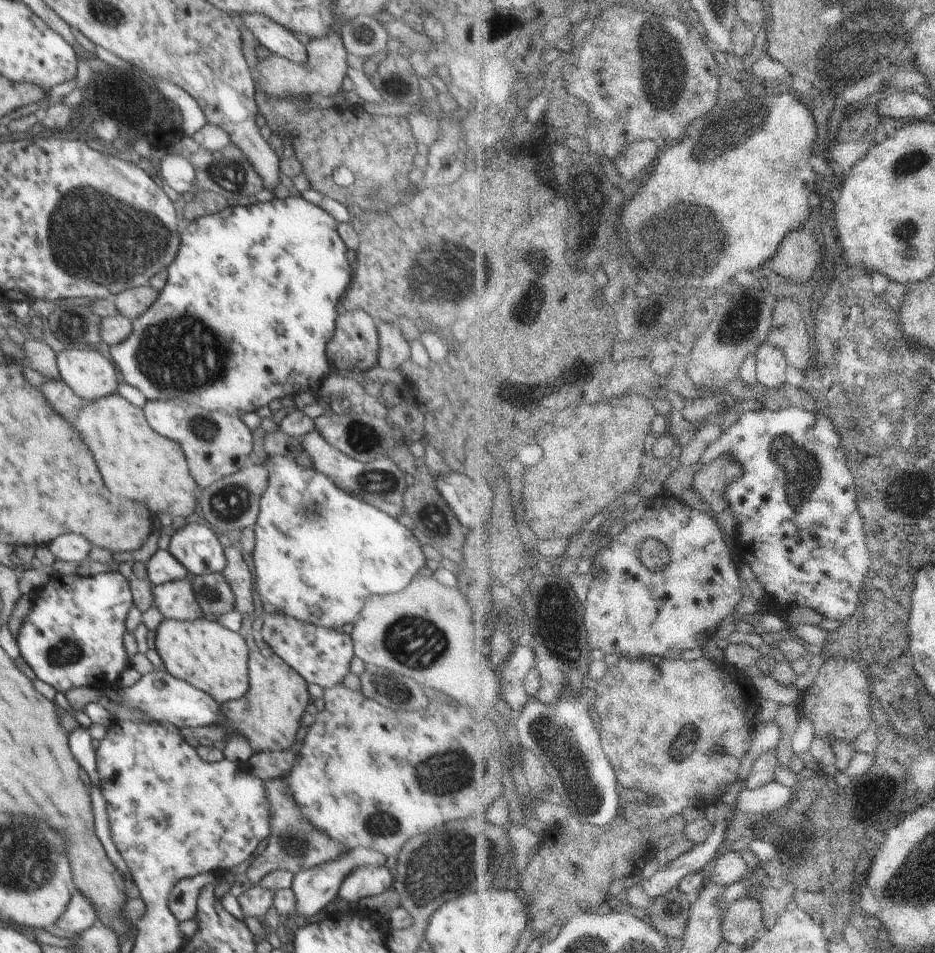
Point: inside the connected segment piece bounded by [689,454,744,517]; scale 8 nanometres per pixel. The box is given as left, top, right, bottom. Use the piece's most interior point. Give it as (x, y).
(712, 480)

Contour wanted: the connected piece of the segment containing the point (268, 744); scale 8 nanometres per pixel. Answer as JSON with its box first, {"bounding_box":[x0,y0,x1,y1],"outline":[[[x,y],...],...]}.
{"bounding_box":[180,651,311,754],"outline":[[[249,651],[247,665],[249,668],[248,690],[242,698],[220,705],[222,718],[224,718],[222,724],[214,722],[214,725],[210,724],[210,726],[181,728],[180,732],[183,737],[202,737],[212,742],[218,741],[226,744],[228,734],[238,730],[238,734],[246,736],[246,742],[250,742],[250,746],[256,754],[281,750],[290,751],[296,741],[296,734],[302,716],[306,712],[306,706],[311,699],[307,682],[277,654],[266,658],[261,651]]]}

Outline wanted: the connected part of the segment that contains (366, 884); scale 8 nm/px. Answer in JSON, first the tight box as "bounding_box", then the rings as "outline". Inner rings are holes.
{"bounding_box":[338,865,392,904],"outline":[[[364,865],[350,870],[344,876],[338,890],[338,896],[351,904],[357,904],[359,900],[366,898],[366,896],[382,894],[392,884],[392,876],[385,865],[378,867]]]}

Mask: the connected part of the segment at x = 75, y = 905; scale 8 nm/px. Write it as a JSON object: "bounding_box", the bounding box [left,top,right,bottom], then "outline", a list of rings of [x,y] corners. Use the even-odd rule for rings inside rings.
{"bounding_box":[55,894,96,937],"outline":[[[74,894],[66,912],[55,922],[60,930],[70,933],[71,937],[80,935],[86,928],[90,928],[96,922],[96,912],[90,906],[90,902],[84,900],[82,894]]]}

